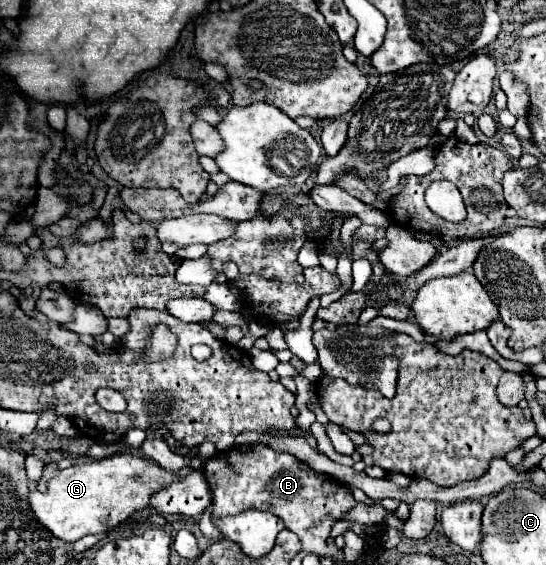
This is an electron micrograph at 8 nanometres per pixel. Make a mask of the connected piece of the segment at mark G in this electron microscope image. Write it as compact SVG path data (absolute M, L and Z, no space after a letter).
M115 454L111 458L81 462L73 468L61 470L49 482L45 494L39 490L29 494L29 504L35 518L51 534L65 542L75 542L87 534L107 532L125 522L135 512L147 508L151 496L177 478L179 472L169 472L153 460L133 454Z

